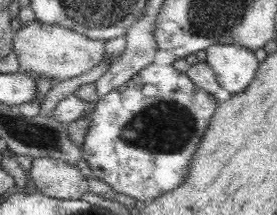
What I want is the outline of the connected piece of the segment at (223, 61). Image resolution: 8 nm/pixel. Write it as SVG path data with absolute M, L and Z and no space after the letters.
M212 45L206 52L206 61L216 75L216 82L231 96L242 93L252 84L261 64L254 52L238 45Z

